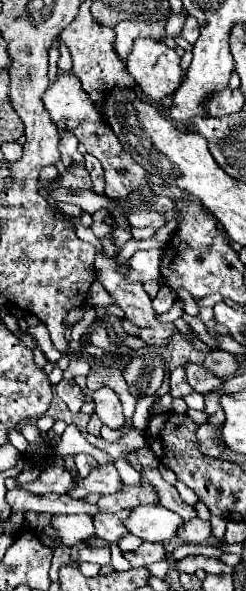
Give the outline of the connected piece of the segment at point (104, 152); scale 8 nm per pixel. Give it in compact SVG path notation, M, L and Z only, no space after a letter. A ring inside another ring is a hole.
M59 71L57 79L53 85L49 85L49 89L43 95L43 105L51 115L51 121L59 127L59 129L69 129L81 145L85 145L87 153L91 153L93 157L97 157L103 165L105 171L105 195L113 197L113 199L123 199L125 195L137 191L137 189L147 189L149 185L149 173L145 173L145 169L141 169L141 165L137 165L129 153L125 153L121 149L121 143L117 141L117 137L111 133L109 125L103 121L103 117L97 113L95 105L89 101L89 95L81 89L81 81L73 75L73 71Z

